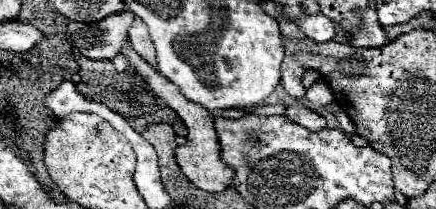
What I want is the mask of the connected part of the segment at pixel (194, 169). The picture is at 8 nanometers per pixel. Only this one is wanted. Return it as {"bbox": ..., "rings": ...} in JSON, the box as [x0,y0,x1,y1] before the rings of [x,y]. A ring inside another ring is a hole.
{"bbox":[121,40,233,192],"rings":[[[129,40],[123,42],[121,54],[129,60],[129,68],[133,68],[151,86],[151,90],[165,104],[173,108],[179,114],[181,120],[183,120],[187,128],[187,142],[183,146],[177,146],[175,148],[175,158],[177,158],[177,164],[181,166],[183,174],[197,188],[207,190],[207,192],[223,192],[225,188],[229,188],[233,184],[233,170],[231,170],[231,166],[227,166],[221,160],[221,146],[219,146],[219,140],[217,140],[217,134],[215,134],[215,128],[213,128],[213,116],[211,116],[211,112],[207,112],[205,108],[199,108],[199,104],[191,104],[187,98],[183,98],[181,92],[179,92],[179,88],[175,88],[175,84],[171,84],[167,78],[163,78],[157,72],[157,68],[149,66],[145,60],[141,60],[141,56],[137,56],[137,52],[131,48]]]}

